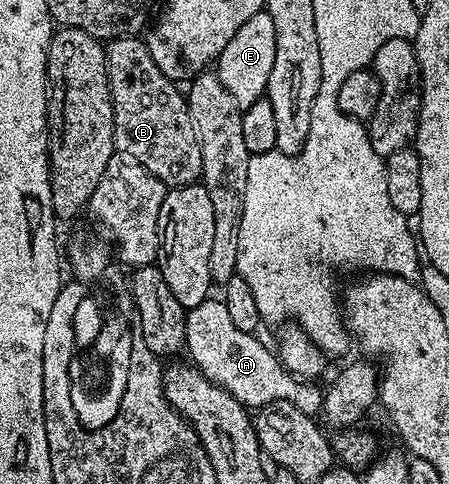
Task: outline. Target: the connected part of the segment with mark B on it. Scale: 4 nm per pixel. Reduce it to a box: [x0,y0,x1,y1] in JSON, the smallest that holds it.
[104,36,202,187]

